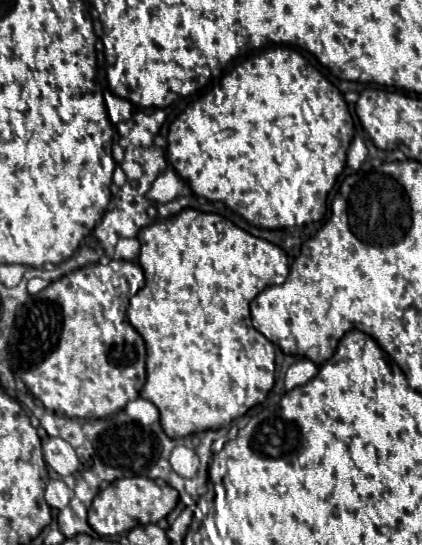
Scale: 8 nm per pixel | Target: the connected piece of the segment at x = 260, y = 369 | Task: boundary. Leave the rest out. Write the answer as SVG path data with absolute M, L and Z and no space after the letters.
M182 209L178 215L172 215L160 223L152 223L148 227L144 227L138 233L138 241L142 243L140 249L140 267L144 269L144 277L146 277L146 285L142 291L138 291L134 297L130 297L130 305L128 305L128 321L132 323L132 327L144 337L146 341L146 351L148 351L148 359L146 359L146 385L140 391L140 395L148 401L152 401L158 411L160 411L160 423L162 429L168 437L178 439L190 433L198 433L198 431L206 431L206 429L222 429L228 427L232 423L232 419L242 417L250 407L262 403L268 393L274 387L274 345L252 327L252 319L250 319L250 301L266 287L270 285L282 285L288 277L288 257L286 253L276 247L274 243L266 241L266 239L258 239L246 231L242 231L240 227L236 227L232 221L224 219L222 215L214 215L214 213L202 213L196 209Z

